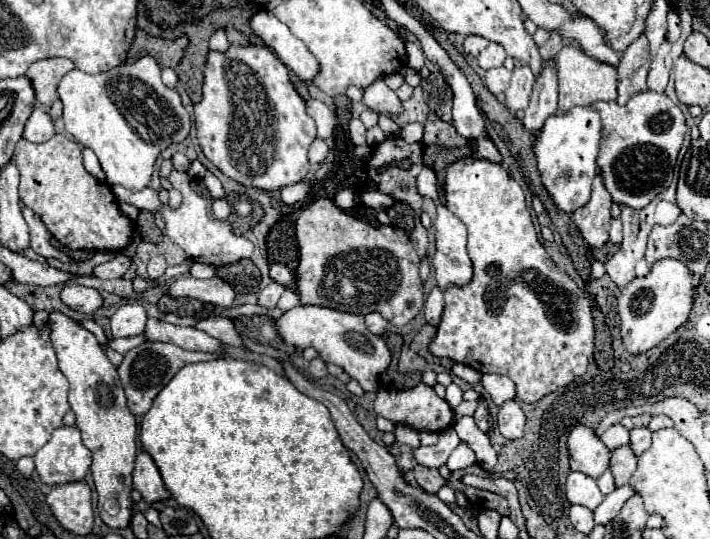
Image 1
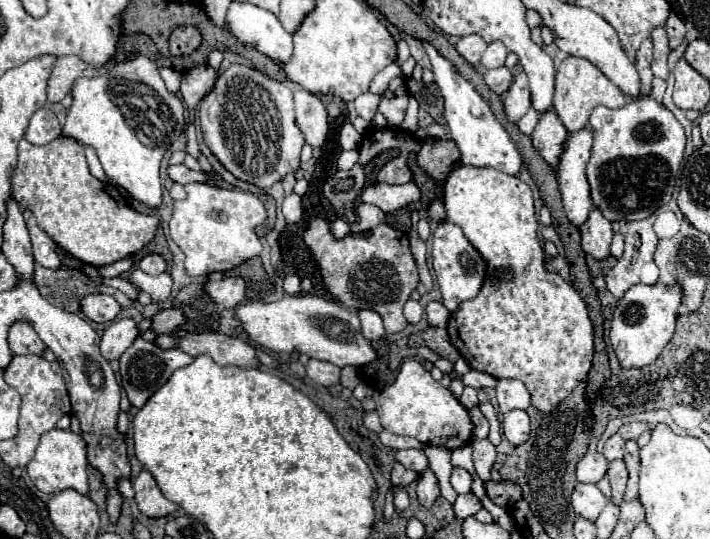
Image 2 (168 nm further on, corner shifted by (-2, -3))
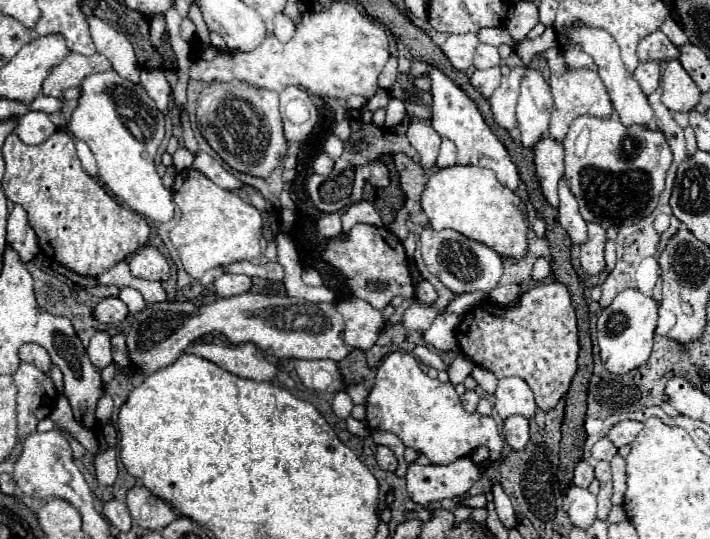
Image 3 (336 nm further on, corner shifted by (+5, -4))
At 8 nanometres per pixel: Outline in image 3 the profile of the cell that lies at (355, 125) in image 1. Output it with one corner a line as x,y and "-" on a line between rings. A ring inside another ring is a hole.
330,134
326,144
324,144
324,152
330,156
330,158
340,158
342,152
344,152
344,140
340,140
336,134

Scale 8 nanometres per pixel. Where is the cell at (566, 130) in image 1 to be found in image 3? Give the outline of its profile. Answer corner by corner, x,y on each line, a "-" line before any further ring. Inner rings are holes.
562,176
560,180
560,186
558,186
558,196
560,196
560,206
558,206
558,218
560,218
560,224
566,228
566,232
570,234
572,242
578,246
586,240
588,232
586,232
586,222
584,218
580,216
580,210
578,210
578,202
576,198
572,196
570,192
570,186
566,182
566,178

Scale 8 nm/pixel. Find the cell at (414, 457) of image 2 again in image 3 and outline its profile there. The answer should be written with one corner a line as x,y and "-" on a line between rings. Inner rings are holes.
378,446
378,454
376,454
376,458
378,458
378,464
380,464
380,468
384,468
384,470
396,470
398,468
398,460
396,460
396,456
386,448
386,446

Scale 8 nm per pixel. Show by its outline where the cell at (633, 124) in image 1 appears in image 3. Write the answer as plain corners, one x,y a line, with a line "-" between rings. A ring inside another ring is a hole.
616,114
608,118
580,116
570,124
562,144
566,180
586,222
594,220
602,228
620,228
632,226
654,212
672,164
672,150
660,128
624,126

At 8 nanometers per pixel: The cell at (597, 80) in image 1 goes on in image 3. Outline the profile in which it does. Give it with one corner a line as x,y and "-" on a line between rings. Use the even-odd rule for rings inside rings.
560,46
550,48
544,52
544,56
548,58
548,66
550,66
550,88
552,88
552,96
554,96
554,108
552,108
552,116
550,116
550,136
554,140
562,140
572,124
574,118
578,116
610,116
614,112
612,108
612,100
608,96
608,90
604,88
600,76
596,74
596,70
590,68
580,68
574,70
566,64

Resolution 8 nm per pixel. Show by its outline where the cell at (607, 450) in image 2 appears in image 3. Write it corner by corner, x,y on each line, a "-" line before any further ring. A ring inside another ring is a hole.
602,438
594,444
592,448
592,458
594,460
612,460
614,454
618,452
618,448
608,440
608,438

